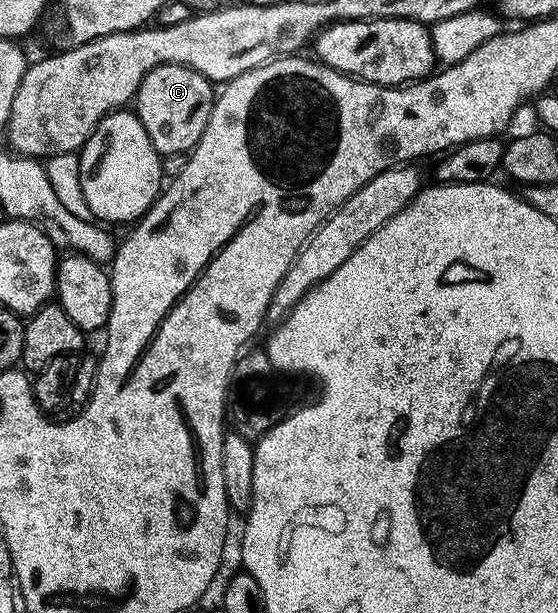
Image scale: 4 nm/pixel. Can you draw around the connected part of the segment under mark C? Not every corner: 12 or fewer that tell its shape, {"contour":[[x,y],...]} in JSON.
{"contour":[[150,69],[134,110],[161,157],[184,157],[210,121],[214,84]]}

